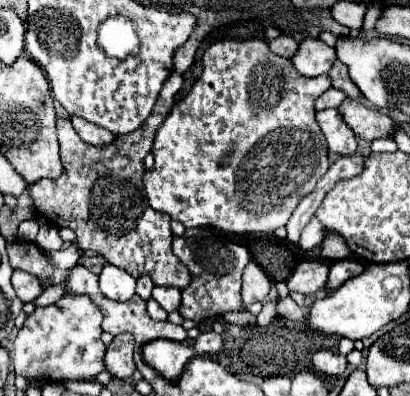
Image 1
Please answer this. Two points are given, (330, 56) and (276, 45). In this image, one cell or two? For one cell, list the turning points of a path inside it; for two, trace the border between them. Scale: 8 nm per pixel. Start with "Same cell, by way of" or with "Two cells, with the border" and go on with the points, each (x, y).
Two cells, with the border (291, 59), (295, 54), (297, 54), (299, 43)

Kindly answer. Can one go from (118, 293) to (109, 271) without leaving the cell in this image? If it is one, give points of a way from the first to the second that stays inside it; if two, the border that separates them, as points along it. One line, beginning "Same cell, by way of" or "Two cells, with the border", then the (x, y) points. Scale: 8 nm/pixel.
Same cell, by way of (119, 282)

